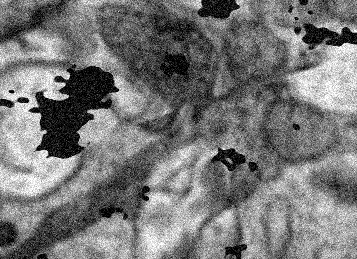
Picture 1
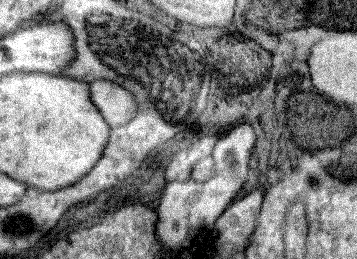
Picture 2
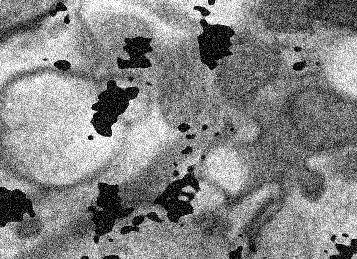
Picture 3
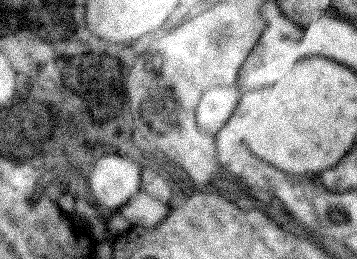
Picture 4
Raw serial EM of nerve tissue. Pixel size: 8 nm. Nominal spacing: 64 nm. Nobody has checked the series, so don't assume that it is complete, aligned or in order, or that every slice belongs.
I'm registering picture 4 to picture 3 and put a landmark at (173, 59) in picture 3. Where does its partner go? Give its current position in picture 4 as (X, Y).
(172, 71)

